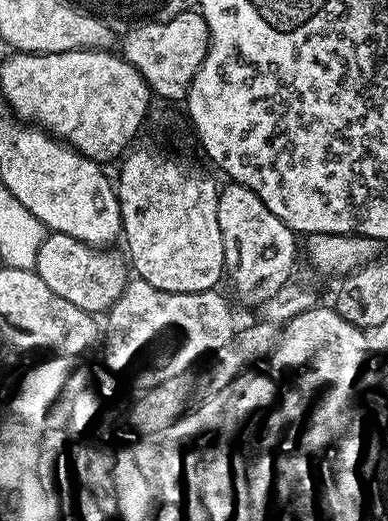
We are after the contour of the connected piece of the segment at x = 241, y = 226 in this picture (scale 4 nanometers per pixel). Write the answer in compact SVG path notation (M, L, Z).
M227 181L225 185L219 189L216 208L216 216L220 220L220 236L224 236L224 260L226 261L224 274L227 279L231 278L234 281L234 290L244 301L259 304L268 300L283 285L291 281L294 253L297 250L299 253L300 246L299 243L298 246L294 243L296 241L294 231L288 229L279 218L272 216L272 212L268 212L264 200L260 200L256 192L252 192L247 186L240 185L239 182Z

